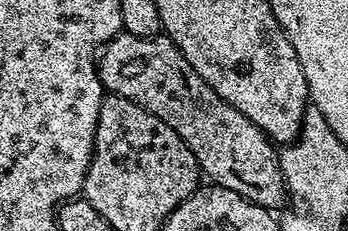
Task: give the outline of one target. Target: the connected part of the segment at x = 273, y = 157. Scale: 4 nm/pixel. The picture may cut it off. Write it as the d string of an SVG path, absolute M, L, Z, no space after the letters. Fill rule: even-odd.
M119 34L108 41L101 52L102 57L99 58L98 64L96 63L96 73L107 93L128 98L128 102L136 102L144 110L148 110L148 114L156 114L160 122L168 122L168 126L172 126L172 130L180 134L184 146L192 150L201 175L211 176L214 179L211 181L217 187L232 190L254 204L259 204L261 208L277 209L277 204L282 200L282 192L284 196L284 181L275 145L251 120L244 118L240 110L224 102L220 94L216 94L216 90L212 90L212 86L208 86L208 82L204 82L200 74L196 74L196 70L192 70L188 58L184 58L182 51L169 36L159 34L136 38Z

